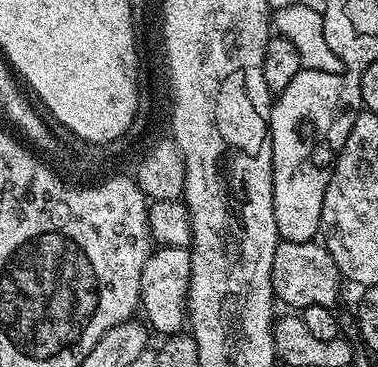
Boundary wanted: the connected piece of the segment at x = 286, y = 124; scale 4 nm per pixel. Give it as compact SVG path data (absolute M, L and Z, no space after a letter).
M306 68L287 85L287 90L276 93L269 110L269 129L273 139L273 201L275 226L282 241L307 242L321 232L323 198L331 182L331 174L351 126L355 126L361 107L361 73L316 72Z

